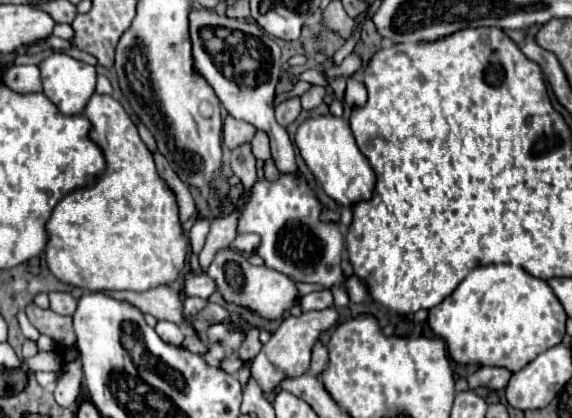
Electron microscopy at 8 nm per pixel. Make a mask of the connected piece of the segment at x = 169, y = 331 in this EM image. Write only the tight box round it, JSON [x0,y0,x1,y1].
[155,320,185,346]

